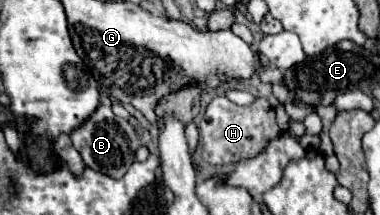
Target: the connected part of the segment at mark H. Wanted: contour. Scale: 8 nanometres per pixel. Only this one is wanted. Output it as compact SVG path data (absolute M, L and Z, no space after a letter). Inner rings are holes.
M215 97L199 123L203 159L211 165L227 165L239 159L253 157L255 153L259 153L259 149L263 149L267 137L275 137L275 133L281 133L281 129L275 121L275 109L265 99L257 99L255 103L241 107L227 97Z

